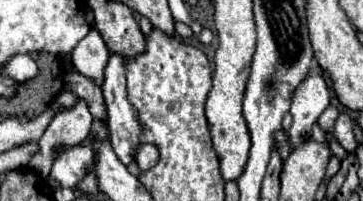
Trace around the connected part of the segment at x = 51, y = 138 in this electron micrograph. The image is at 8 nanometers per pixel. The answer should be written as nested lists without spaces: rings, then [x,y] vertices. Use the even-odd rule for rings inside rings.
[[[77,98],[73,108],[57,112],[49,122],[45,134],[39,140],[39,152],[31,158],[29,168],[33,168],[39,176],[47,178],[51,172],[51,164],[57,156],[57,148],[77,146],[85,138],[85,124],[91,124],[93,116],[83,98]]]

